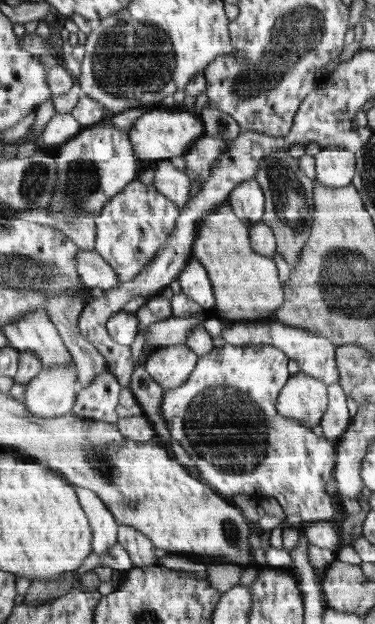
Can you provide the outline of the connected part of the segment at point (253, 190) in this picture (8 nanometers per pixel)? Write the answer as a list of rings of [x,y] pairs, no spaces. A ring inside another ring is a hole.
[[[258,179],[244,180],[230,193],[228,202],[247,225],[261,222],[266,212],[266,193]]]

